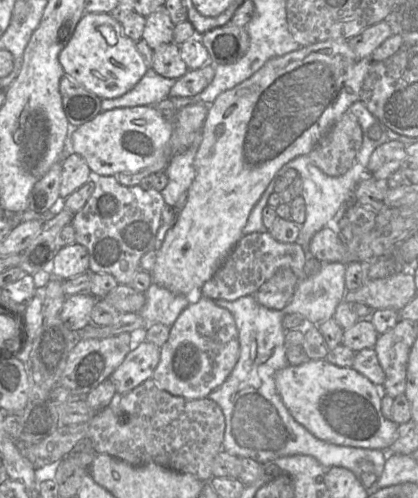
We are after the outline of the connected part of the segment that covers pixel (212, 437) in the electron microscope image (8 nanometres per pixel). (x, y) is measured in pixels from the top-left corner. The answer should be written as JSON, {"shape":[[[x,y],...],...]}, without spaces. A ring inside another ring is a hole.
{"shape":[[[148,379],[130,392],[124,395],[119,395],[119,397],[117,396],[117,398],[108,407],[104,408],[101,411],[98,411],[96,415],[90,420],[81,424],[62,426],[41,442],[33,444],[32,446],[21,446],[19,450],[22,456],[26,458],[33,465],[34,468],[40,468],[52,463],[58,463],[60,460],[62,460],[74,451],[76,444],[81,439],[89,438],[93,441],[94,449],[97,454],[108,454],[134,466],[140,466],[148,463],[156,463],[181,473],[194,475],[198,480],[201,480],[203,482],[209,482],[213,478],[212,468],[214,459],[221,451],[224,451],[223,441],[225,428],[226,423],[223,411],[216,402],[210,400],[208,397],[203,399],[185,399],[180,396],[174,396],[160,389],[153,379]]]}

